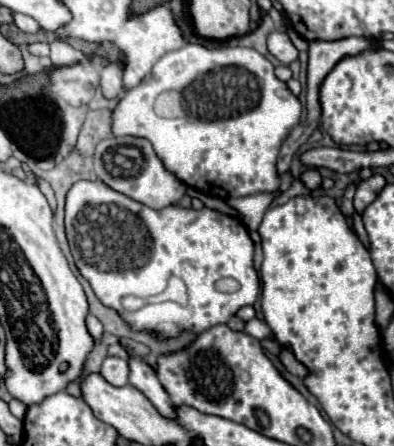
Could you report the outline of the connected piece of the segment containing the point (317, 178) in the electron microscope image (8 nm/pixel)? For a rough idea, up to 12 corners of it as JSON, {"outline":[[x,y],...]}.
{"outline":[[309,168],[299,176],[309,190],[317,190],[321,174]]}

